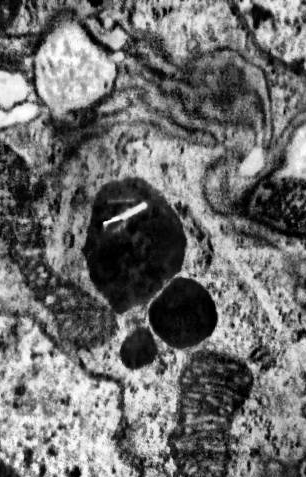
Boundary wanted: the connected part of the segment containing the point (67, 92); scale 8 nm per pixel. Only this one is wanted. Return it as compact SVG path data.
M58 10L34 48L34 86L40 102L50 110L52 120L58 126L76 126L78 122L92 120L94 116L80 116L80 112L92 110L108 96L114 90L114 80L116 62L110 58L110 50L90 36L88 28L72 10Z

